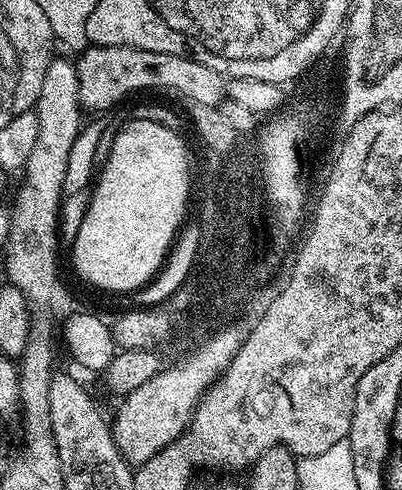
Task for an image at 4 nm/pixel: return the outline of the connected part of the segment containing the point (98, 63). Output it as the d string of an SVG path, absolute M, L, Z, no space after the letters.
M91 46L77 59L78 100L83 111L100 112L117 104L121 98L137 90L171 90L187 98L194 106L216 106L226 98L226 82L212 68L184 56L168 56L164 52L144 52L127 46Z

